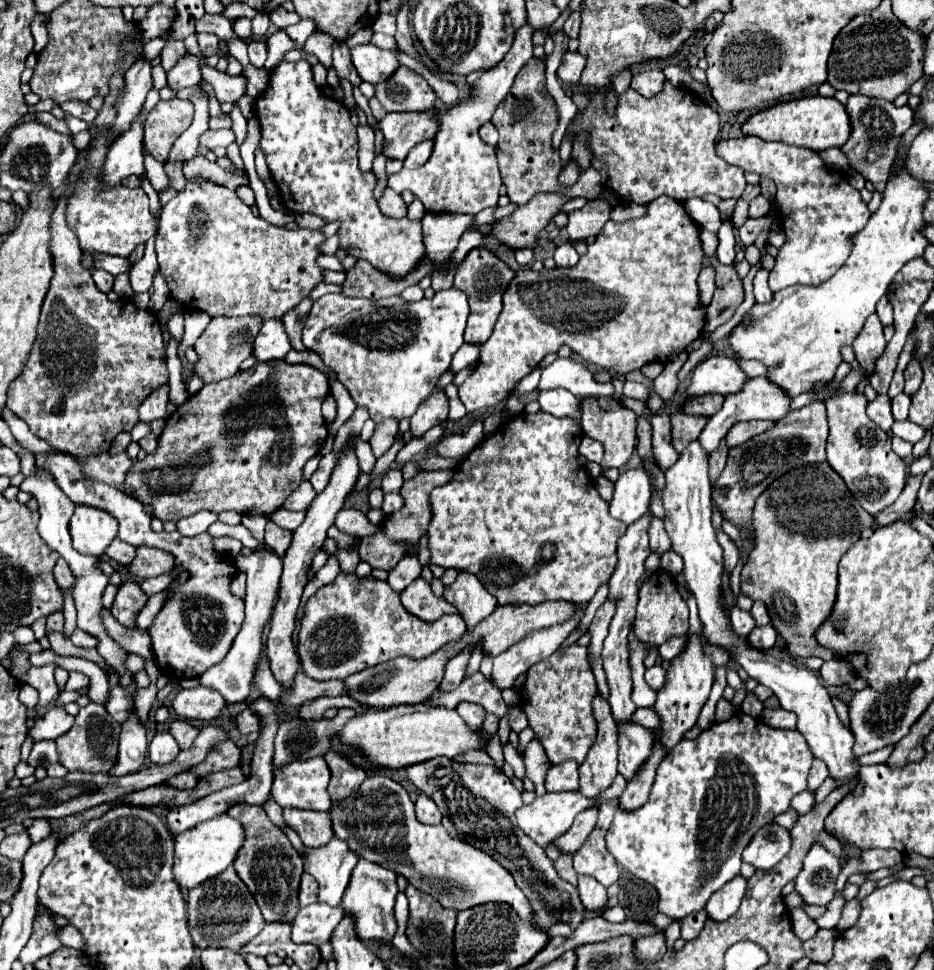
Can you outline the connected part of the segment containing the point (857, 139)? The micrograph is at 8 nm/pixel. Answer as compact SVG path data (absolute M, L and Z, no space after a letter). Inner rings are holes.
M854 94L846 102L846 112L850 116L852 132L850 132L848 142L840 150L846 154L850 168L854 168L866 180L870 180L874 184L874 190L882 194L884 188L886 188L886 182L890 178L890 166L896 158L898 138L912 126L914 110L910 106L896 108L888 100L878 100L878 98L868 98L868 96L862 96L862 94ZM872 146L876 150L870 150Z

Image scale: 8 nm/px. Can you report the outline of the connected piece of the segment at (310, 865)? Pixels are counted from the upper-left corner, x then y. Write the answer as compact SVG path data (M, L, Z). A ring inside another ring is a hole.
M282 826L280 830L286 834L286 838L292 842L296 850L302 848L302 852L306 852L304 870L310 872L318 882L318 888L320 888L318 902L340 906L344 890L350 882L350 874L358 862L354 852L350 852L344 840L338 840L338 838L332 838L330 844L326 844L326 848L310 850L300 842L294 830L290 830L288 826Z

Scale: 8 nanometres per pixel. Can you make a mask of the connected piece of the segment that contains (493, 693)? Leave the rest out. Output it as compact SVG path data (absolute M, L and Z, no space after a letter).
M480 672L474 674L472 678L464 678L464 682L454 692L448 692L448 694L434 692L434 696L430 698L434 706L446 706L446 708L456 708L458 702L462 700L478 702L480 706L484 706L488 714L494 714L498 718L504 718L508 712L508 706L502 700L502 694Z

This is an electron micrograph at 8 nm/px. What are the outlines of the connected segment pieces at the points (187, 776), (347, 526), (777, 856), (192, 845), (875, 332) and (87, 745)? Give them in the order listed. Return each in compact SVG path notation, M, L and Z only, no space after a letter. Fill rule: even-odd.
M184 772L184 774L174 776L174 778L172 778L172 780L168 780L166 784L176 786L176 788L194 788L194 786L198 784L198 776L190 774L190 772Z
M353 507L340 510L335 517L334 525L340 531L354 534L359 538L372 536L380 531L379 525L372 524L367 515Z
M766 824L758 830L742 854L742 862L752 864L756 870L774 868L790 850L790 832L778 824Z
M218 814L210 820L200 822L198 826L176 836L176 856L174 856L174 878L180 888L194 888L208 878L224 872L244 846L244 826L230 818L228 814Z
M872 314L864 328L860 330L860 334L854 338L852 348L856 352L856 360L860 364L870 364L870 360L874 360L874 356L880 356L886 348L886 340L882 334L882 322L876 314Z
M90 702L78 710L74 716L74 726L56 740L58 762L68 770L106 774L114 766L114 756L118 754L118 736L120 724L106 712L104 706Z

